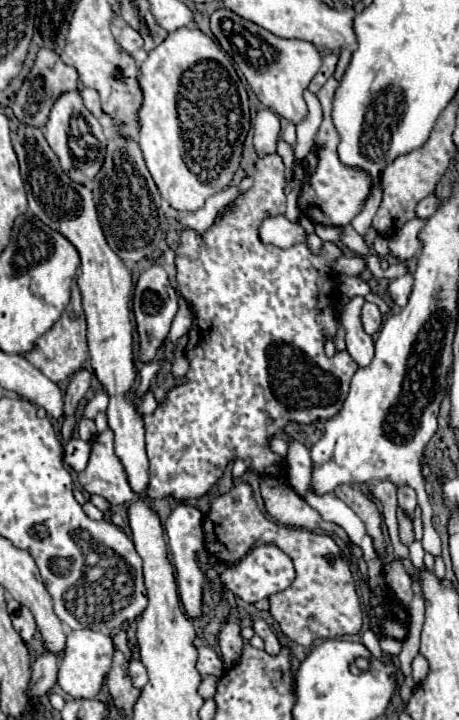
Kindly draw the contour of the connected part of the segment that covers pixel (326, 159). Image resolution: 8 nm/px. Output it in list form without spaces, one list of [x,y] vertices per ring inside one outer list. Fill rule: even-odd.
[[[331,77],[317,93],[321,107],[323,107],[323,125],[321,125],[317,139],[315,139],[315,143],[319,145],[319,165],[317,165],[317,171],[305,181],[305,185],[301,189],[299,207],[315,223],[345,227],[353,221],[355,215],[361,213],[361,209],[371,193],[371,177],[363,169],[349,169],[349,165],[341,165],[341,161],[337,157],[337,129],[333,129],[333,123],[331,123],[333,121],[333,117],[331,117],[333,97],[335,97],[337,85],[339,83]]]

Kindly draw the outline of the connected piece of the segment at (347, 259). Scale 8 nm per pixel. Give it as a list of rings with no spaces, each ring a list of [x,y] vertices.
[[[343,255],[337,259],[335,263],[335,271],[347,277],[355,277],[359,273],[363,273],[367,267],[367,257],[363,255]]]

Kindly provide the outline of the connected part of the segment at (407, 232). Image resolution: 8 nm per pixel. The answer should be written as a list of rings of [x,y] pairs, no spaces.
[[[411,219],[407,221],[393,237],[389,237],[389,249],[395,257],[399,259],[409,259],[419,253],[421,241],[419,241],[419,231],[425,227],[425,219]]]

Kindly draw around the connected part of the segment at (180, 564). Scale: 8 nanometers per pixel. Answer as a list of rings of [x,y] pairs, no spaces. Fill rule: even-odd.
[[[179,503],[177,509],[173,509],[173,513],[169,515],[167,523],[165,523],[165,533],[169,537],[169,549],[173,553],[173,567],[175,567],[175,579],[177,579],[177,587],[179,587],[179,597],[183,603],[183,609],[187,613],[189,619],[201,619],[203,617],[203,583],[205,583],[205,573],[199,567],[197,561],[197,553],[205,549],[205,535],[201,529],[201,521],[203,521],[203,513],[193,507],[191,503]]]

